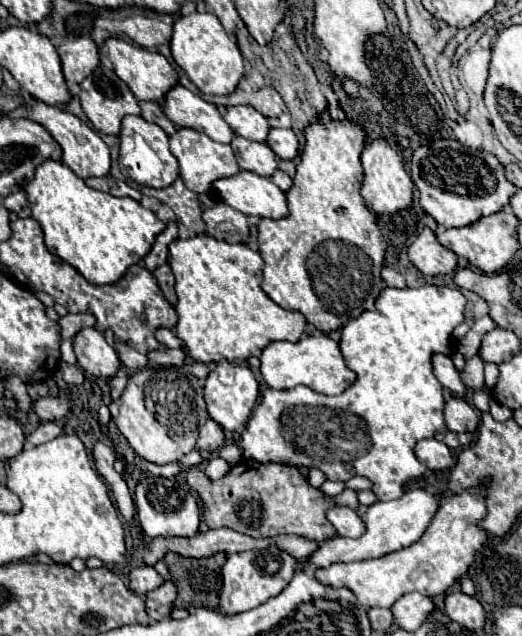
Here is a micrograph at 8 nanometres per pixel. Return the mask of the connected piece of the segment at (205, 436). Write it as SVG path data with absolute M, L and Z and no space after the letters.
M207 419L207 423L199 429L199 441L197 441L197 449L205 449L205 451L217 451L221 449L225 443L225 431L221 429L219 423L215 423L213 419Z

